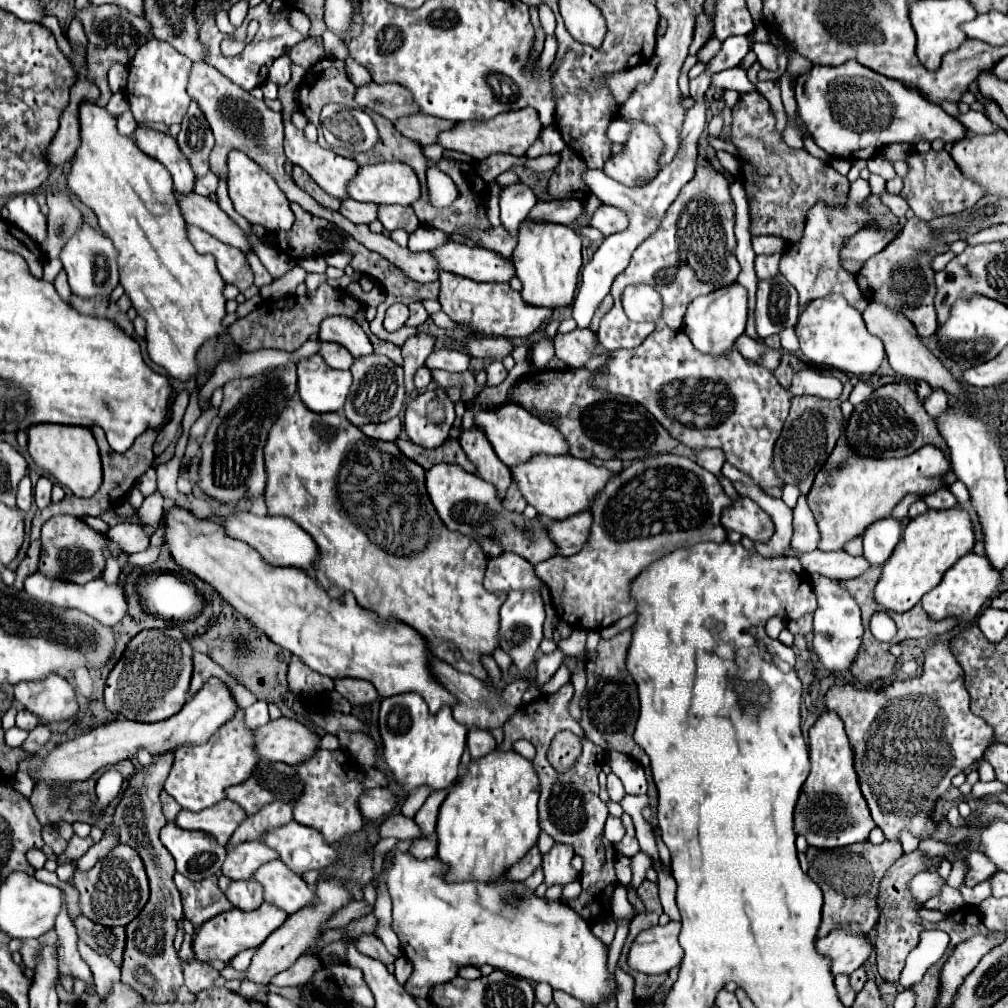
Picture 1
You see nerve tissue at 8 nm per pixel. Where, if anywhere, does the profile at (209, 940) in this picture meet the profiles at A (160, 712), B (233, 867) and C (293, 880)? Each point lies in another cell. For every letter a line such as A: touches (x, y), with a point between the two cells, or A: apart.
A: apart
B: apart
C: touches (277, 907)

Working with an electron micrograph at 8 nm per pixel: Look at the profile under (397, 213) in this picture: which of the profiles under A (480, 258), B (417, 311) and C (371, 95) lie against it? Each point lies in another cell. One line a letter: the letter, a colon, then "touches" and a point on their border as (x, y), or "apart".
A: apart
B: apart
C: apart

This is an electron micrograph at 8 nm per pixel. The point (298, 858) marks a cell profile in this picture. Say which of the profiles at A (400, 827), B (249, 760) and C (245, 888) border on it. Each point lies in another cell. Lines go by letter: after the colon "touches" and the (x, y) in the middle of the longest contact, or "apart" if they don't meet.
A: apart
B: apart
C: apart

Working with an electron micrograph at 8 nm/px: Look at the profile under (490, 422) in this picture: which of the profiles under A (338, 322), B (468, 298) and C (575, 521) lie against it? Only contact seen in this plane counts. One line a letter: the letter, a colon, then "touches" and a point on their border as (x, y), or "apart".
A: apart
B: apart
C: apart

